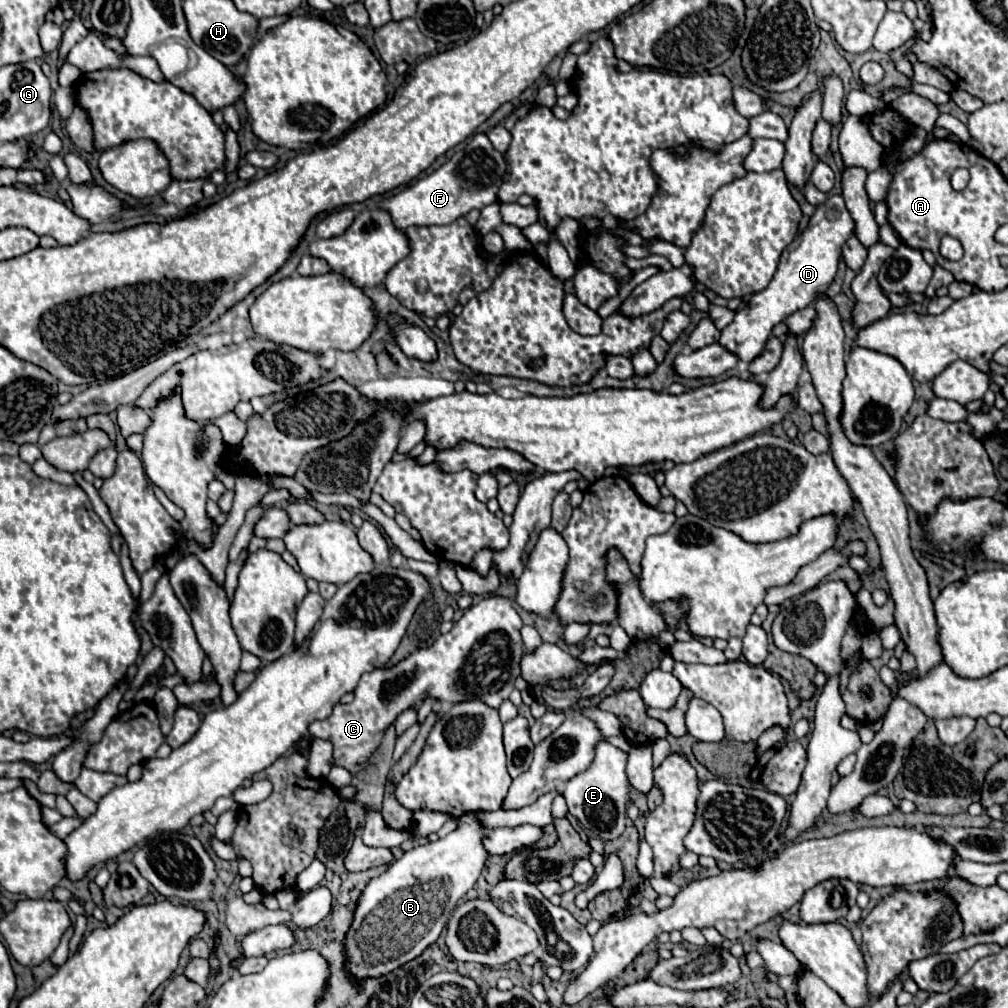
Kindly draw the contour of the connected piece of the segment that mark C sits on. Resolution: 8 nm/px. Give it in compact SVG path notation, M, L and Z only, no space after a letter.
M483 598L469 606L453 624L451 632L441 634L435 644L415 650L391 668L365 672L355 688L355 700L351 704L337 704L329 718L313 722L308 728L310 735L331 742L335 766L343 766L355 776L369 764L369 758L379 748L385 730L395 718L407 708L419 710L425 698L447 700L451 704L481 700L491 708L499 708L509 698L515 688L515 678L521 674L519 662L525 654L519 634L521 626L523 622L509 598Z

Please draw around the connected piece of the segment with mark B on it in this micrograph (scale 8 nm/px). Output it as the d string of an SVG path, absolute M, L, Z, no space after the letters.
M469 812L455 818L457 828L451 834L437 842L407 850L387 872L367 884L345 938L345 948L349 952L347 968L357 980L391 972L417 958L433 940L437 940L451 910L479 880L485 860L489 858L481 842L489 830L479 822L479 814L481 812Z

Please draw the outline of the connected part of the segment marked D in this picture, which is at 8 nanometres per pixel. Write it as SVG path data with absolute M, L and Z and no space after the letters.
M841 194L829 196L827 202L817 206L807 228L781 252L777 272L771 278L769 286L753 294L749 304L737 310L735 320L721 330L719 344L725 344L725 348L729 348L745 362L757 358L775 324L783 322L789 314L809 306L819 294L827 290L827 286L835 278L837 264L841 258L841 248L853 234L855 234L855 222L845 206L843 196Z

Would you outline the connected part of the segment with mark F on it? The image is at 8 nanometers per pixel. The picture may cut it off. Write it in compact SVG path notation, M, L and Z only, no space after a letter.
M475 134L471 142L455 152L441 168L419 178L415 184L403 188L399 194L381 202L381 208L387 210L397 228L405 230L407 226L433 226L433 224L451 224L453 220L465 216L473 208L485 208L497 200L499 186L503 184L505 158L493 148L485 134Z

